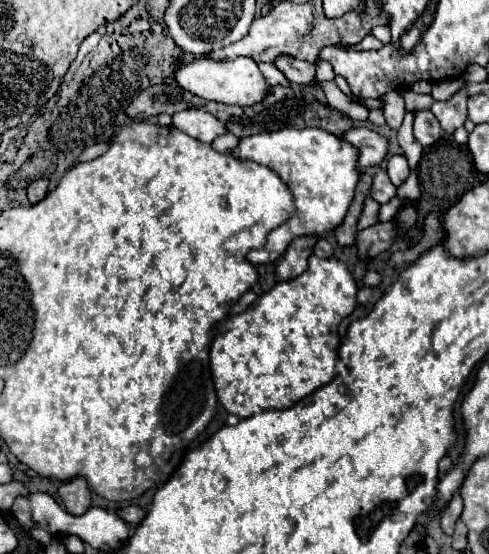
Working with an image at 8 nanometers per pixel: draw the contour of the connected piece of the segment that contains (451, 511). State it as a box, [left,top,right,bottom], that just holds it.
[440,493,464,535]

